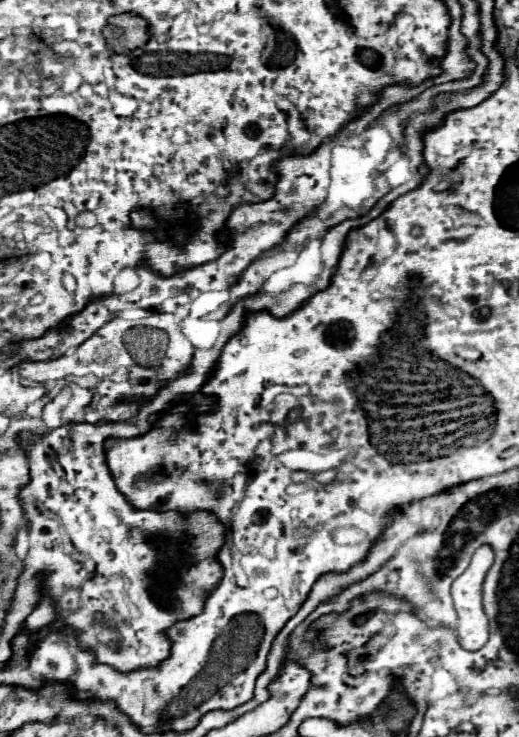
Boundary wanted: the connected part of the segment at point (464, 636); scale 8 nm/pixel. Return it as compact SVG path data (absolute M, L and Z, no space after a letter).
M480 545L474 551L468 569L452 585L452 599L454 599L454 607L456 607L456 613L458 613L458 641L468 651L478 651L488 641L488 617L486 617L484 607L482 607L482 583L484 583L484 577L488 573L488 569L492 567L492 563L494 563L492 547L490 545Z

